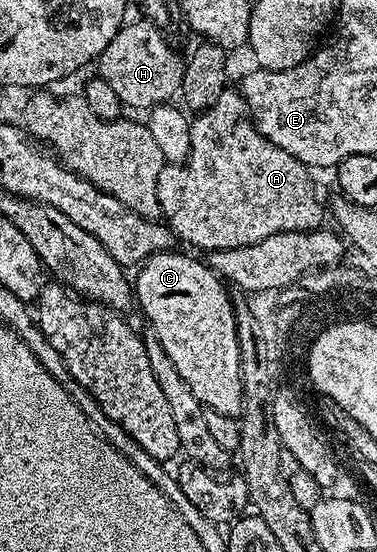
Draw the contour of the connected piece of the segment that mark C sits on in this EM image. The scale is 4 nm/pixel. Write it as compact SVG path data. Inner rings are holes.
M167 251L165 253L153 253L142 262L140 268L137 270L138 282L133 282L132 288L136 294L136 305L142 313L146 316L146 321L149 332L156 335L156 339L160 343L160 347L164 347L164 351L168 355L168 359L172 359L172 364L175 365L176 371L180 371L180 379L184 379L184 383L188 383L188 387L192 391L192 395L196 395L196 399L202 406L212 411L220 411L220 415L225 417L237 418L238 414L242 412L242 384L240 383L239 375L239 355L238 350L238 325L235 321L235 308L230 303L229 297L222 291L224 288L223 282L220 280L217 273L213 269L202 265L194 257L185 257L179 251Z

